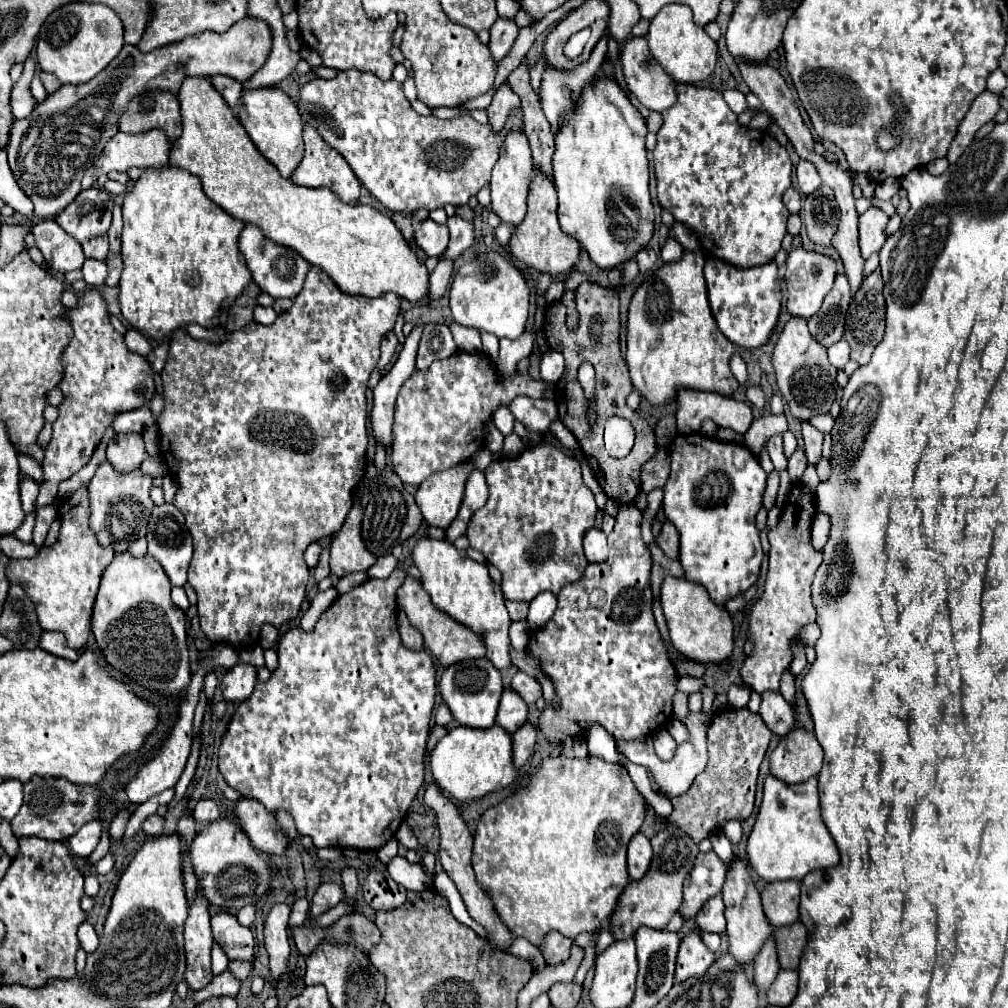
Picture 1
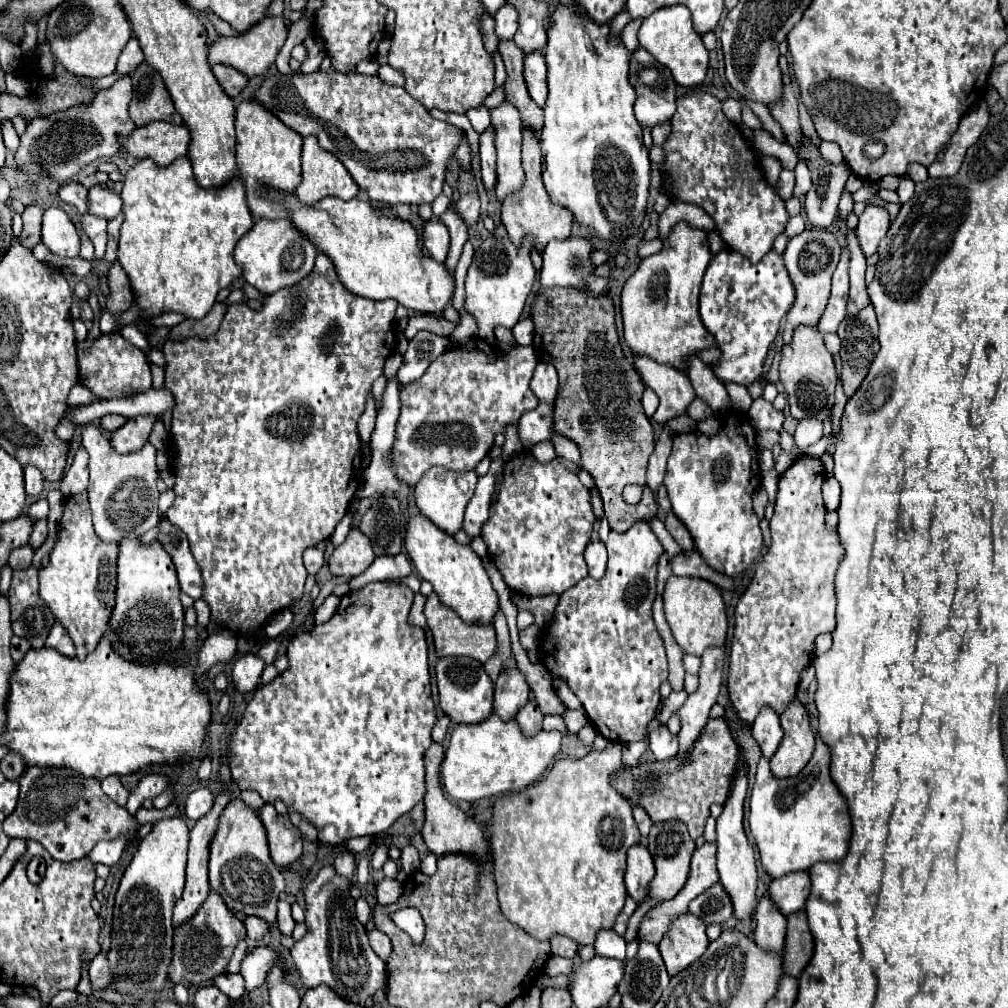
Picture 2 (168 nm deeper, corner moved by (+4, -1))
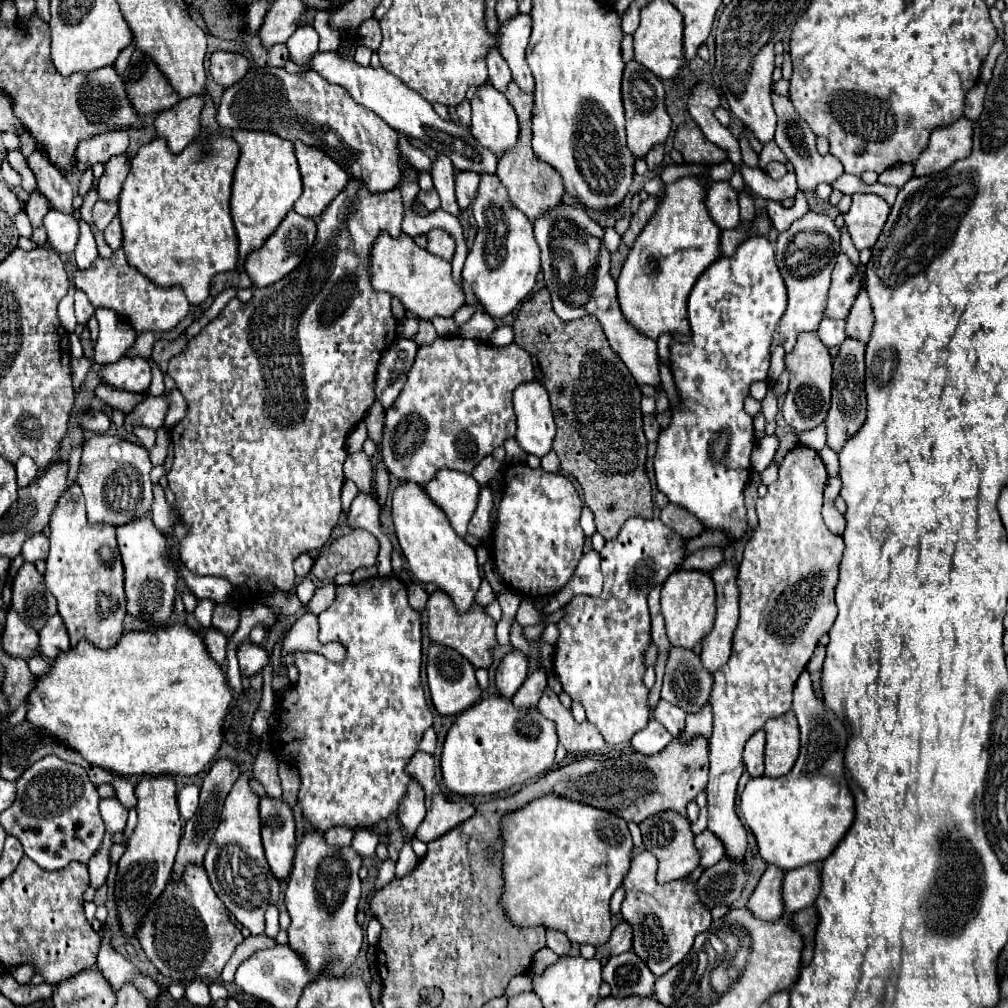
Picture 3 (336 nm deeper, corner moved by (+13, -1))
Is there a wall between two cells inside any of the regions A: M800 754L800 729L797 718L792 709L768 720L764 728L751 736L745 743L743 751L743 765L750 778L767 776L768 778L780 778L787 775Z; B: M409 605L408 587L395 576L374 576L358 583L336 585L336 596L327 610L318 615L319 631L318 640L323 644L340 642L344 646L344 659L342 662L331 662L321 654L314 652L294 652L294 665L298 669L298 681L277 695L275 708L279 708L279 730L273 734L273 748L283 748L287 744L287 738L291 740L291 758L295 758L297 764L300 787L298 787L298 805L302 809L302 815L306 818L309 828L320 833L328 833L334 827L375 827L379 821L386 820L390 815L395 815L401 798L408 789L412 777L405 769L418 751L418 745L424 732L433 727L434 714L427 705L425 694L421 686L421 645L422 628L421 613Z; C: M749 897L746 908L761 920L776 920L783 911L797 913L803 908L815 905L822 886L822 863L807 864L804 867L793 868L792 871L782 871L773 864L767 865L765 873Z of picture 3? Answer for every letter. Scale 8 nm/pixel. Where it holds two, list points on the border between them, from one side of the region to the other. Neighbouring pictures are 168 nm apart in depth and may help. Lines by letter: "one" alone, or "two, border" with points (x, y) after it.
A: two, border (763, 729), (765, 735), (763, 754), (764, 775)
B: one
C: two, border (786, 871), (781, 887), (783, 907), (785, 909)

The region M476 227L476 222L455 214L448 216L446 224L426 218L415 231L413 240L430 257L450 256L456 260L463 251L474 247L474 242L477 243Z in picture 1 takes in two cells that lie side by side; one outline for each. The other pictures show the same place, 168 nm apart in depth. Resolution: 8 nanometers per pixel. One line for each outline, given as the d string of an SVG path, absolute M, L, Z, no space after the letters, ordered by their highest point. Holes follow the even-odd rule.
M453 214L448 216L445 224L449 230L449 244L443 256L450 256L456 260L463 251L474 247L476 222L466 221L462 217Z
M432 219L420 223L420 228L415 231L413 240L430 257L441 257L449 244L449 230L445 224L436 223Z

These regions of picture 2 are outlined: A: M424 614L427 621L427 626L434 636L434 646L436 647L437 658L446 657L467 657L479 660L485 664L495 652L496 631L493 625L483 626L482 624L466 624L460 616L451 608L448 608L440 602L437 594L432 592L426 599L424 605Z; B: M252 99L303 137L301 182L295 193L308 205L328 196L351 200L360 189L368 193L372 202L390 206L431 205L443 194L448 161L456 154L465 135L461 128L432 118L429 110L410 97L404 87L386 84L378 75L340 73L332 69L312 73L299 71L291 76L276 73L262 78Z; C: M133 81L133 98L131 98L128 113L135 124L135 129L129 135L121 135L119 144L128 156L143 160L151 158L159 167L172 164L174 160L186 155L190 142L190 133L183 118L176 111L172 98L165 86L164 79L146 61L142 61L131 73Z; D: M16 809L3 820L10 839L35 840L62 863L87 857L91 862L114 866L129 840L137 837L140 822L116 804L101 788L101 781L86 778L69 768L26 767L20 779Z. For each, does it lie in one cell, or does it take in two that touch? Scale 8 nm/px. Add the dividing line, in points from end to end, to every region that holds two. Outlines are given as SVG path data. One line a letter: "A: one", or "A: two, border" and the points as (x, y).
A: one
B: two, border (303, 137), (312, 134), (317, 139), (317, 143), (329, 151), (342, 164), (361, 188)
C: two, border (182, 125), (176, 125), (165, 120), (154, 120), (135, 127)
D: two, border (128, 840), (124, 836), (116, 839), (100, 839), (87, 852), (87, 856)

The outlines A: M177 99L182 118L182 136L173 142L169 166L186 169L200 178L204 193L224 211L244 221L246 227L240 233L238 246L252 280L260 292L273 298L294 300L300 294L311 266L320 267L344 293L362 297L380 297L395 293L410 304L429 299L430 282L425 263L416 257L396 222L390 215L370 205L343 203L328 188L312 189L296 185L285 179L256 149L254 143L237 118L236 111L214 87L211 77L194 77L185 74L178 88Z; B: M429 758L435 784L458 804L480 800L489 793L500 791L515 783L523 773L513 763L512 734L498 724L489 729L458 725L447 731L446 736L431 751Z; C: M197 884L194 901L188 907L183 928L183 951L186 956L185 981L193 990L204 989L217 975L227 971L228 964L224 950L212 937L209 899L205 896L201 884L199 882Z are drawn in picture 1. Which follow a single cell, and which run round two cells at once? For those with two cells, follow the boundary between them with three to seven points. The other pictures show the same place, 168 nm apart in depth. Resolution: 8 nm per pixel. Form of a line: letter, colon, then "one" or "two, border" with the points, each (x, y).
A: two, border (246, 224), (250, 222), (257, 224), (266, 236), (298, 252), (311, 265)
B: one
C: two, border (215, 942), (210, 949), (210, 974), (213, 978)

